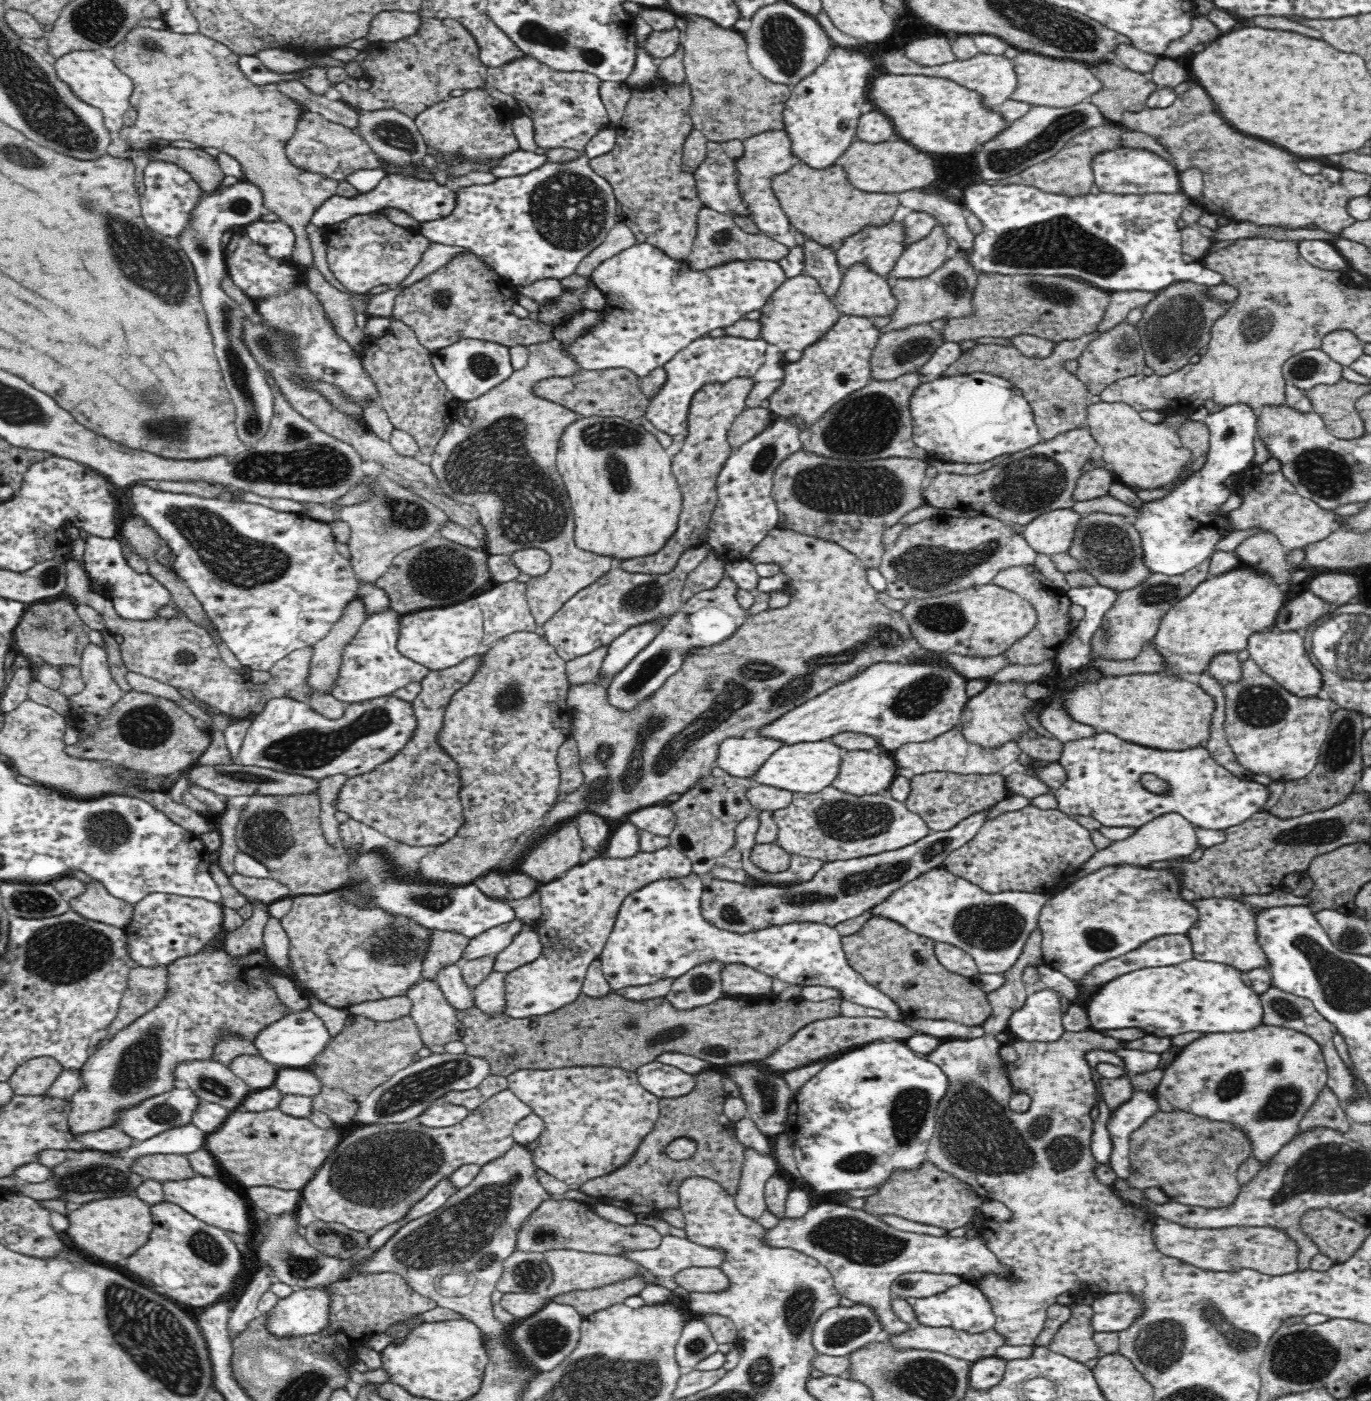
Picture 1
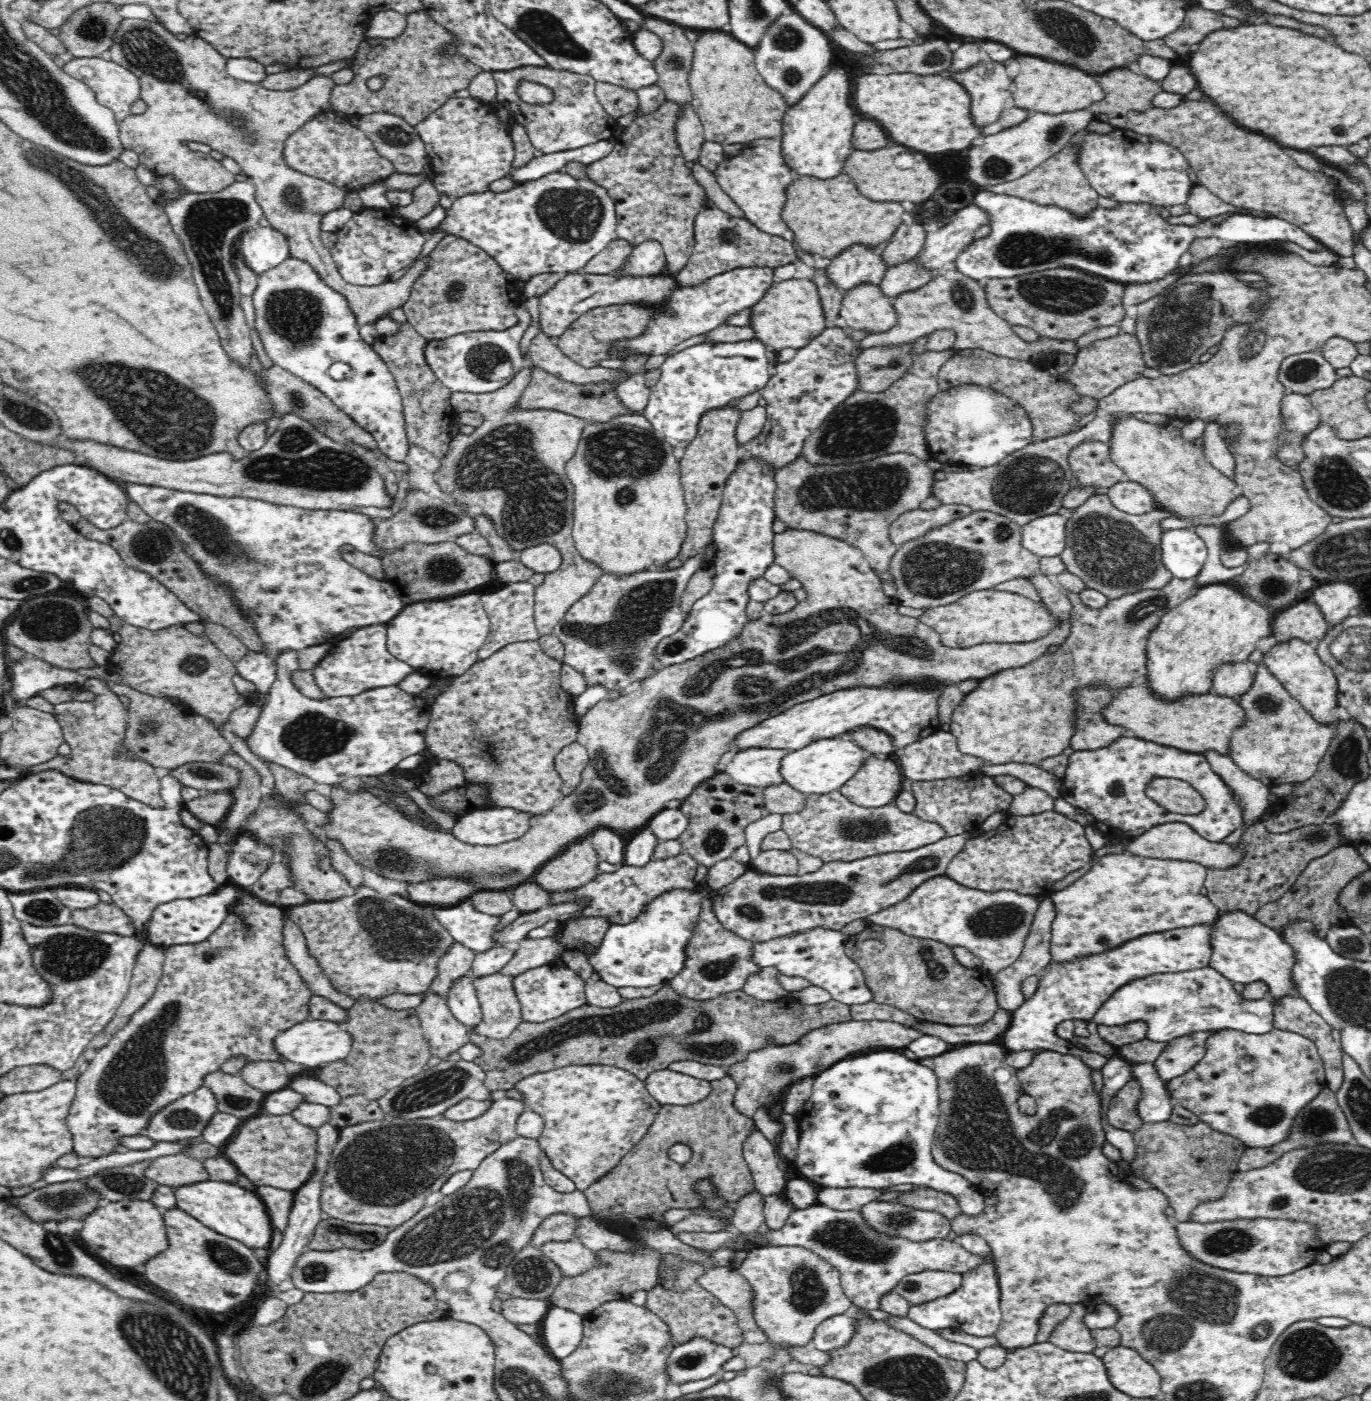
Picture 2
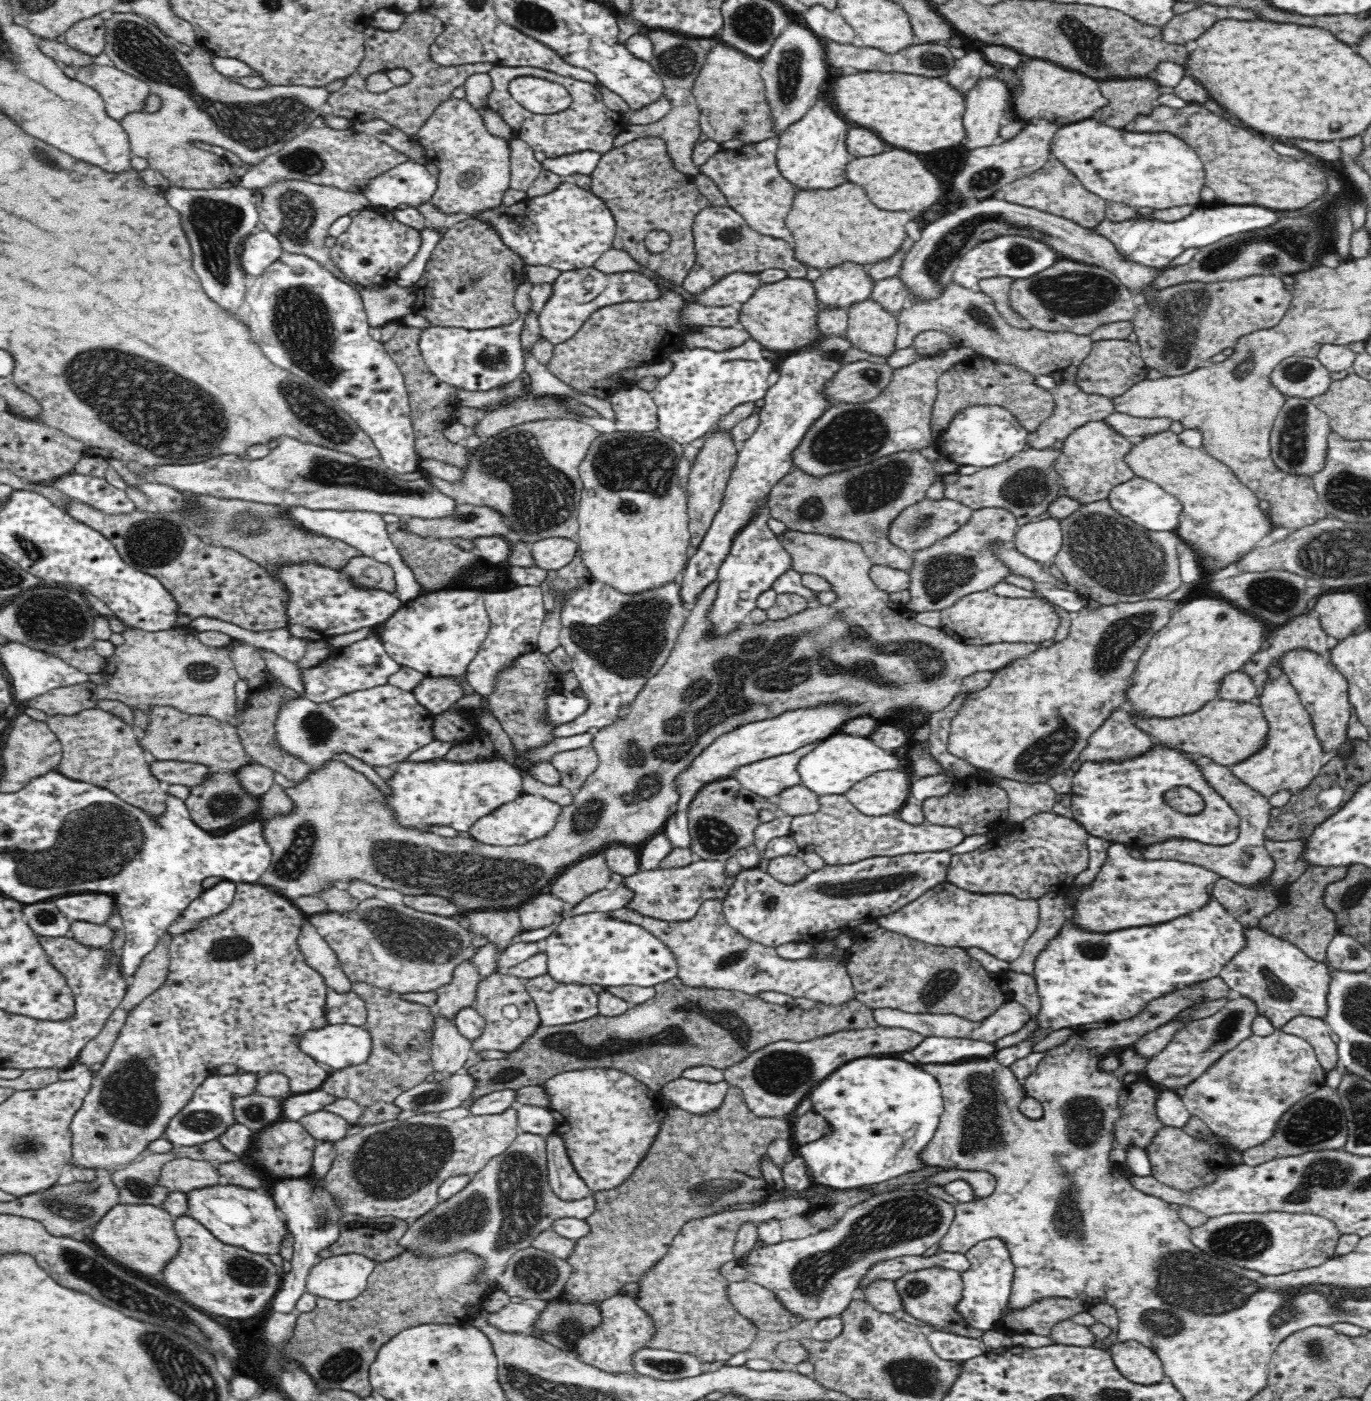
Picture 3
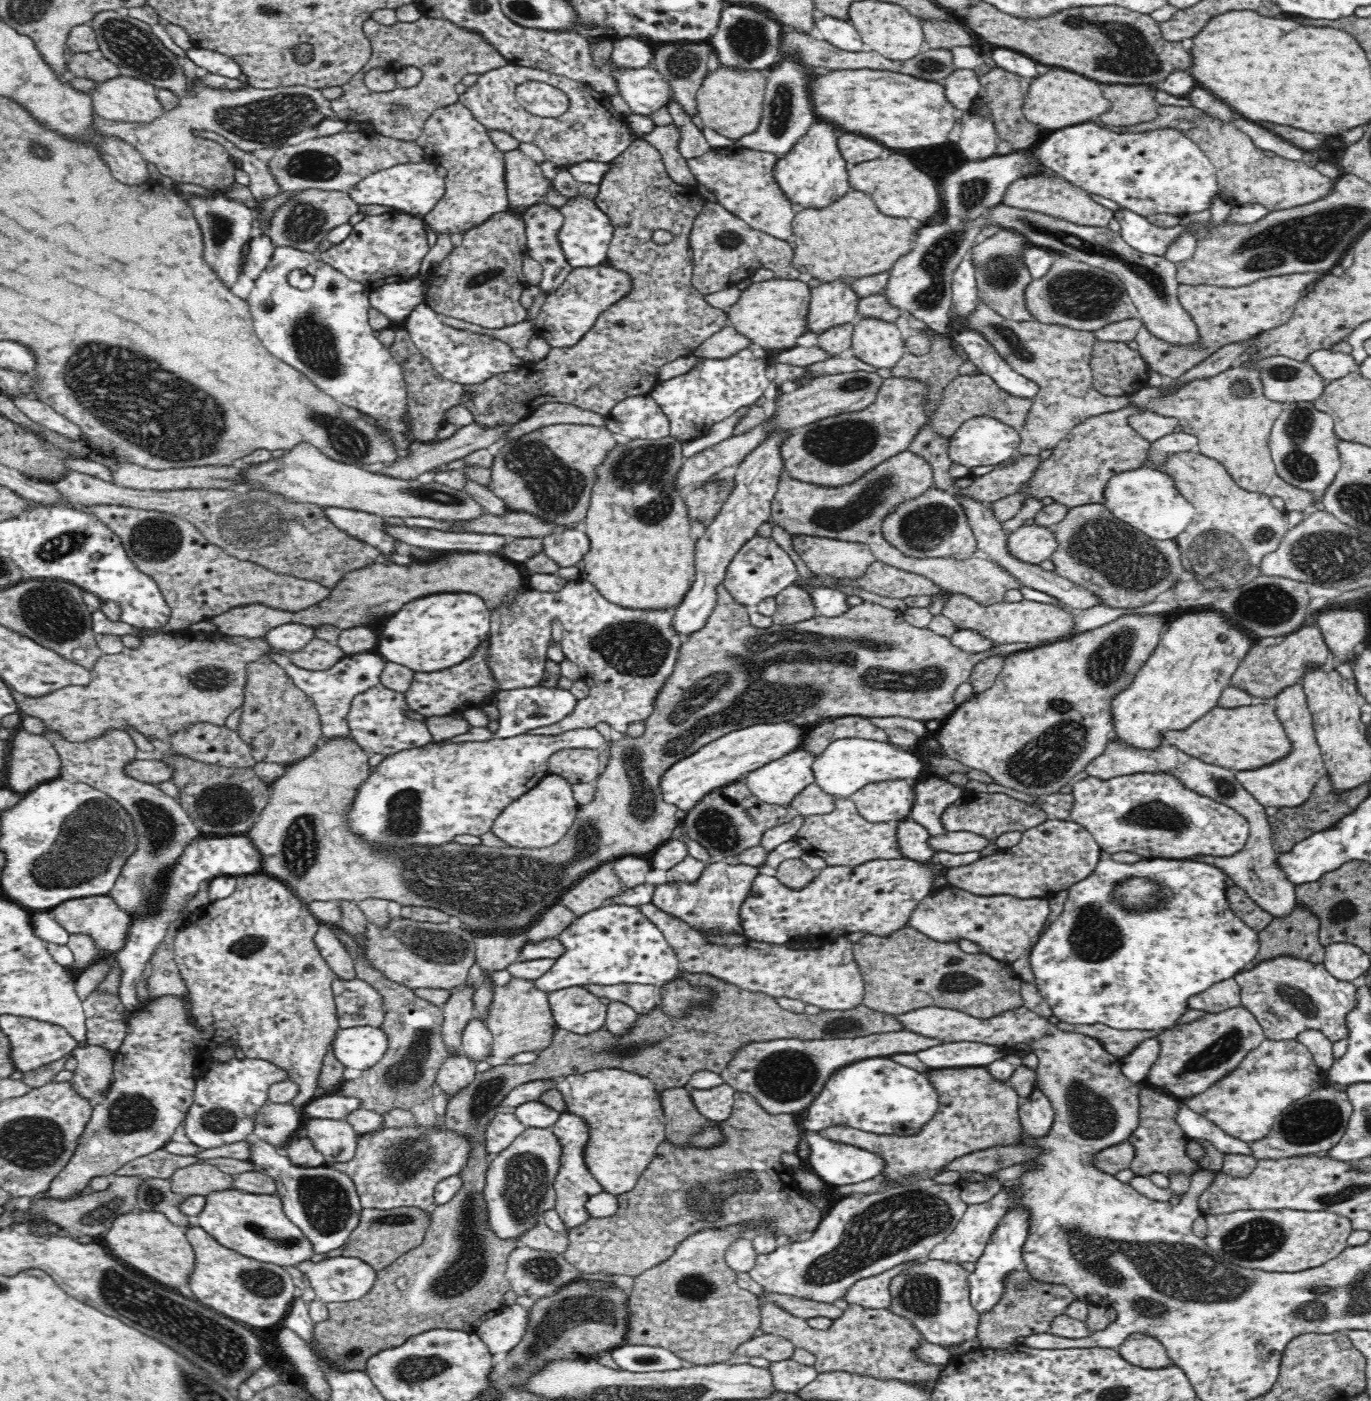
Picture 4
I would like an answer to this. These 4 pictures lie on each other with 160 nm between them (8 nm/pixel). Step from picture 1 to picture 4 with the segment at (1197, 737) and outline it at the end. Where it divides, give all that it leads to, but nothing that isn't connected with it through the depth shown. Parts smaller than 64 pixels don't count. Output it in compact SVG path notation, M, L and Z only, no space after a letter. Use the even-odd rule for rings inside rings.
M1244 705L1236 708L1214 707L1183 731L1163 734L1164 742L1175 746L1203 762L1232 769L1234 772L1260 770L1288 758L1291 751L1282 721L1278 718L1276 705Z

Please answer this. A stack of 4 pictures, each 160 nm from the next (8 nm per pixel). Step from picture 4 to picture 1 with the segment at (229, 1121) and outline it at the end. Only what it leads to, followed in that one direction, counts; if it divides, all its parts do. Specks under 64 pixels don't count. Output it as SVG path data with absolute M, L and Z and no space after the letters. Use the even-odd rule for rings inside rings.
M180 1085L174 1090L146 1099L131 1109L124 1109L116 1127L136 1140L148 1140L171 1128L192 1123L194 1111L201 1102L202 1100L193 1090L190 1090L188 1086Z

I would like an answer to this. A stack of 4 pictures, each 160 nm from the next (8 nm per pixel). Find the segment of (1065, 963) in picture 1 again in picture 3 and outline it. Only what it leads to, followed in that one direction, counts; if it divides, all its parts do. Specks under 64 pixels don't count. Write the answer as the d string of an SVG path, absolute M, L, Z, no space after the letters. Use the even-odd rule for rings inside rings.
M1111 844L1106 864L1092 886L1076 894L1073 920L1092 932L1170 922L1182 914L1203 908L1211 898L1208 886L1220 877L1204 867L1185 862L1132 858L1126 845Z

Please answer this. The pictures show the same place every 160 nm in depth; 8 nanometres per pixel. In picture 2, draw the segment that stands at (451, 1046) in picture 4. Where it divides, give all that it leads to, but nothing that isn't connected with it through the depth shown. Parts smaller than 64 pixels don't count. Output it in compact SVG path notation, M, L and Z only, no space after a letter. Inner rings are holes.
M454 943L441 958L438 976L432 981L427 992L438 994L447 1000L452 985L460 977L470 976L474 957L474 951L467 949L463 944Z

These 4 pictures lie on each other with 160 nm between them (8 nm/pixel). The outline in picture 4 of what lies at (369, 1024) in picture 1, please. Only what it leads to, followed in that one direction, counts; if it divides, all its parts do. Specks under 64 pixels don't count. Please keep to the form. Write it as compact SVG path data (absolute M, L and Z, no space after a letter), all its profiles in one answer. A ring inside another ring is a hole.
M339 902L339 904L342 911L342 920L339 927L344 929L344 933L348 933L356 941L356 950L354 950L353 955L356 977L360 980L365 980L383 996L385 1019L381 1027L382 1030L385 1030L386 1037L390 1039L390 1045L381 1060L372 1068L362 1071L362 1075L359 1078L344 1082L339 1094L359 1098L361 1106L366 1110L382 1116L394 1109L410 1110L414 1105L422 1104L427 1099L432 1098L432 1093L436 1089L437 1072L449 1057L448 1049L446 1049L442 1037L442 1008L428 1002L425 998L420 998L413 988L390 980L381 970L373 967L369 962L369 958L367 958L367 936L365 934L367 933L367 924L370 923L367 920L367 916L354 902Z

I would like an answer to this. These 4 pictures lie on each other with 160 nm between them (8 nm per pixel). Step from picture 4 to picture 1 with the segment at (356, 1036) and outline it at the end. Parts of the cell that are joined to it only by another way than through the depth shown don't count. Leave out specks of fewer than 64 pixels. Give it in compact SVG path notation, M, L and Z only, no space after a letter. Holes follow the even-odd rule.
M311 1009L300 1012L293 1011L279 1021L269 1024L262 1034L258 1034L256 1042L253 1042L259 1050L259 1056L279 1065L280 1068L302 1069L306 1068L332 1041L330 1030L326 1028L324 1021L316 1016Z

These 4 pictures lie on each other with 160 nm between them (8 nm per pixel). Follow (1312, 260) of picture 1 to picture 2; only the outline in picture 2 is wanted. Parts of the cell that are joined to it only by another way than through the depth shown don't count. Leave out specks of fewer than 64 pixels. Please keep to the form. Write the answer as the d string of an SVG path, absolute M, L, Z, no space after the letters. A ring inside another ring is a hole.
M978 189L973 203L991 214L991 231L983 239L976 239L967 246L955 260L954 268L980 283L1062 266L1125 285L1155 282L1180 268L1179 258L1189 250L1192 242L1212 237L1225 243L1258 244L1286 240L1306 250L1324 247L1320 241L1285 219L1250 213L1233 213L1219 223L1213 223L1210 218L1199 218L1194 225L1170 224L1158 215L1158 207L1154 205L1122 203L1113 210L1098 206L1089 215L1078 218L1054 205L1042 206L987 189Z

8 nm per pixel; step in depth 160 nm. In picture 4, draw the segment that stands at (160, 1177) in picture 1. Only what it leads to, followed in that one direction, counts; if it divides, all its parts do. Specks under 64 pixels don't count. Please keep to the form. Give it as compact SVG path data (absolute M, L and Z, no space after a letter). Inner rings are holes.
M191 1164L176 1170L171 1176L171 1189L185 1197L208 1196L210 1193L233 1188L234 1177L213 1165Z

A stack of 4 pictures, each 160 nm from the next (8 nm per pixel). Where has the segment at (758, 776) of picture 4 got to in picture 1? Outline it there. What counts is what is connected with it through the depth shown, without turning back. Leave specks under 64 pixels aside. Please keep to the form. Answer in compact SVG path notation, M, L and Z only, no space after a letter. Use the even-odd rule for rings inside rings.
M768 737L726 739L721 745L717 767L735 778L754 778L764 763L785 744Z

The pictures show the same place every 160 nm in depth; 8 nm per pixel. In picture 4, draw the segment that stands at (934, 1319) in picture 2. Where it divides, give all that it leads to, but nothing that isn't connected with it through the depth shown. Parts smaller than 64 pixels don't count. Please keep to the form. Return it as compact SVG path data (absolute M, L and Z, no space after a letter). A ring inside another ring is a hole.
M1013 1183L1009 1187L1008 1193L1010 1193L1010 1201L1012 1201L1012 1204L1008 1206L1006 1214L1002 1216L1000 1222L994 1228L992 1237L986 1246L985 1254L982 1254L982 1258L978 1260L978 1264L971 1267L970 1278L968 1278L968 1281L970 1281L970 1301L974 1309L980 1314L984 1314L990 1311L995 1305L998 1305L1000 1296L1003 1295L1004 1278L1011 1271L1027 1267L1022 1250L1026 1244L1026 1240L1030 1238L1029 1226L1031 1223L1031 1212L1021 1202L1025 1192L1019 1186L1015 1186L1015 1183Z

